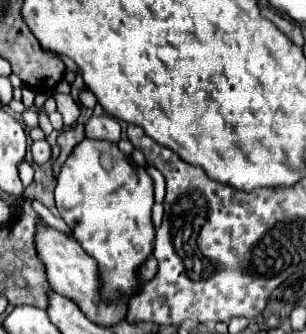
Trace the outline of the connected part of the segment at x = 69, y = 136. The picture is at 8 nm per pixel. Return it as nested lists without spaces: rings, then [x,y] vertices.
[[[79,123],[79,125],[73,125],[71,129],[61,131],[61,135],[57,137],[57,145],[59,145],[61,153],[59,153],[59,157],[53,161],[53,177],[57,177],[61,163],[69,157],[69,153],[73,151],[73,147],[83,141],[83,137],[85,137],[85,127],[83,127],[81,123]]]

